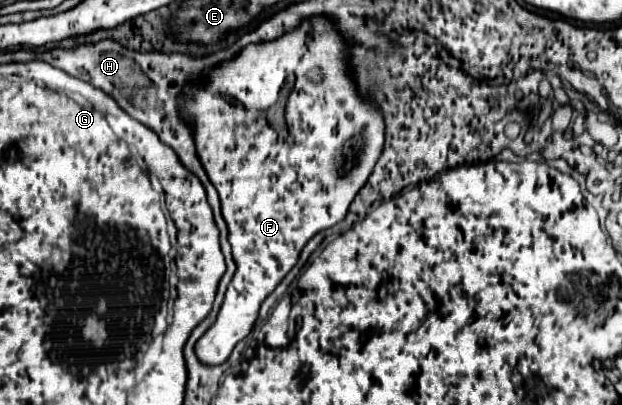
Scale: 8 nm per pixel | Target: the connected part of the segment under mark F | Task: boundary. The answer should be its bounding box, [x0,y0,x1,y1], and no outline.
[178,17,384,365]

